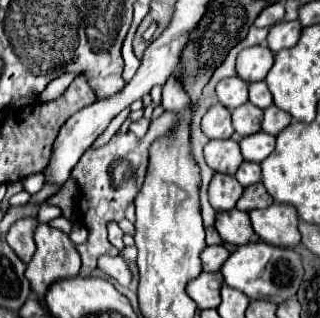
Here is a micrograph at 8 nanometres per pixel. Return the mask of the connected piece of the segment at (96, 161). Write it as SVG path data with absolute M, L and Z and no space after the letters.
M164 112L160 117L151 120L146 135L140 141L133 133L115 133L107 145L87 149L87 153L75 165L71 175L79 183L79 191L81 191L79 211L83 213L83 221L89 231L87 241L83 245L77 245L77 251L83 259L83 267L79 273L81 277L89 277L89 273L97 267L97 259L101 255L119 253L107 239L107 223L121 221L125 217L125 207L135 199L135 195L141 189L141 183L145 179L149 145L155 139L165 135L167 131L171 131L173 123L178 119L177 114Z

